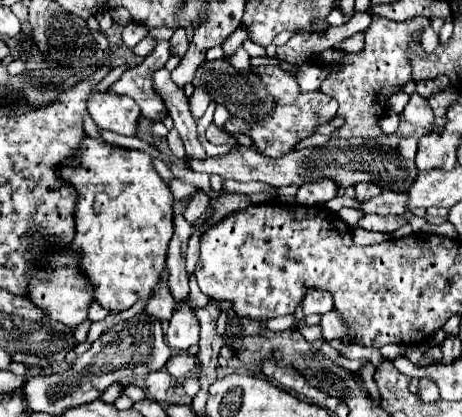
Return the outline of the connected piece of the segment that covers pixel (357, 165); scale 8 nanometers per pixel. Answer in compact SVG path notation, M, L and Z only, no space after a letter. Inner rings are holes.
M330 139L322 147L312 147L312 149L302 149L302 151L290 151L288 155L282 155L278 159L266 157L254 147L244 147L244 145L234 145L228 153L216 155L216 157L204 157L198 159L196 155L188 155L186 161L190 163L190 169L196 173L208 173L208 175L220 175L224 179L234 179L234 181L262 181L274 187L282 185L302 185L306 179L322 179L322 177L332 177L340 187L352 187L360 181L370 181L380 185L382 189L392 189L392 191L406 191L406 185L414 181L418 175L418 169L414 161L408 161L400 155L396 147L390 147L384 141L340 141L340 139Z

